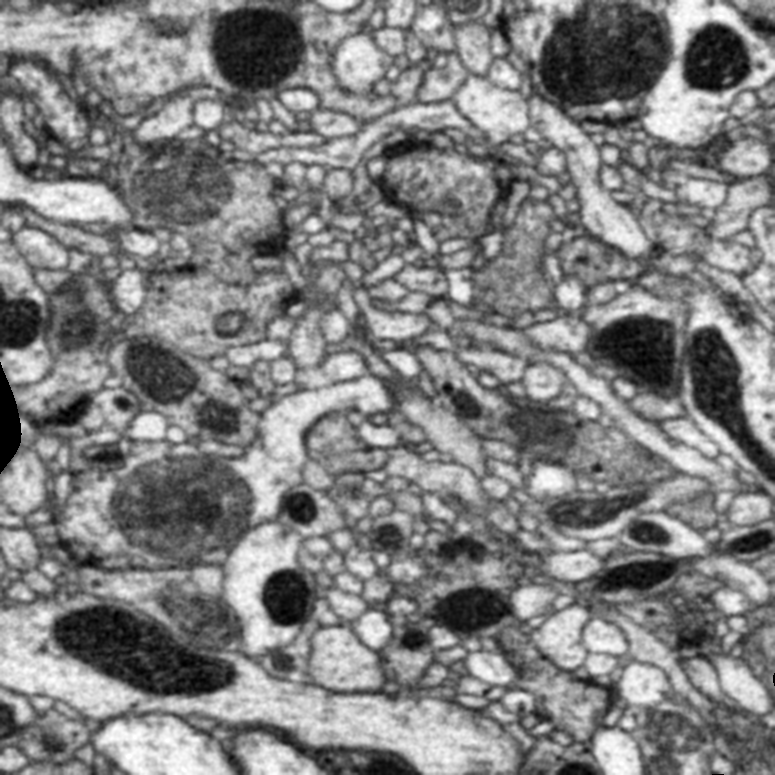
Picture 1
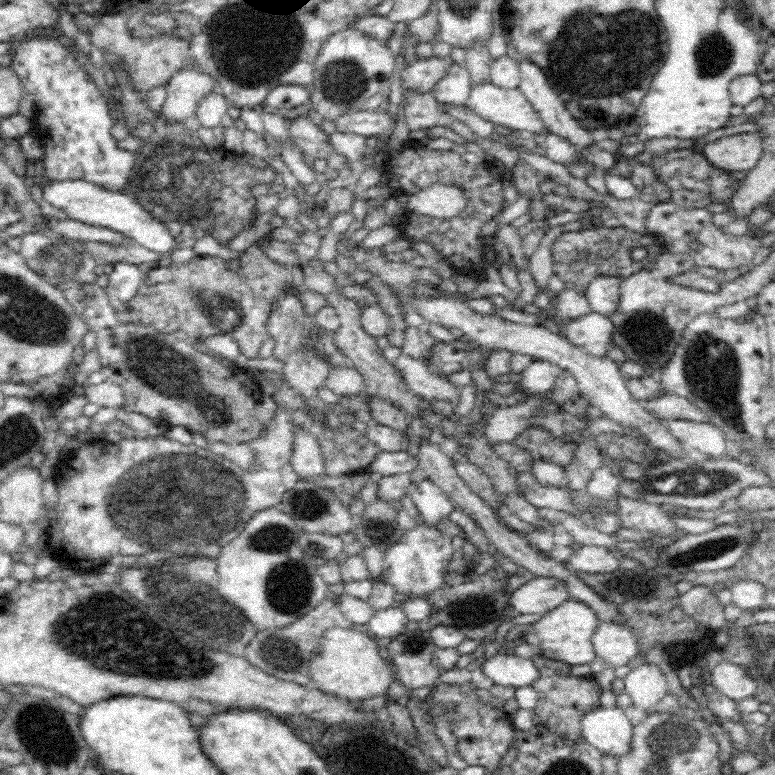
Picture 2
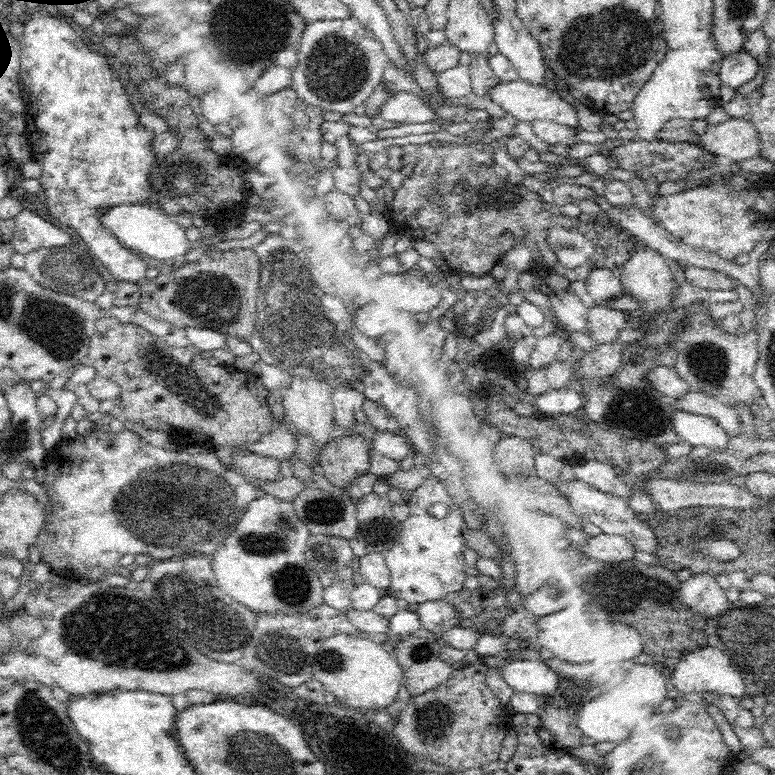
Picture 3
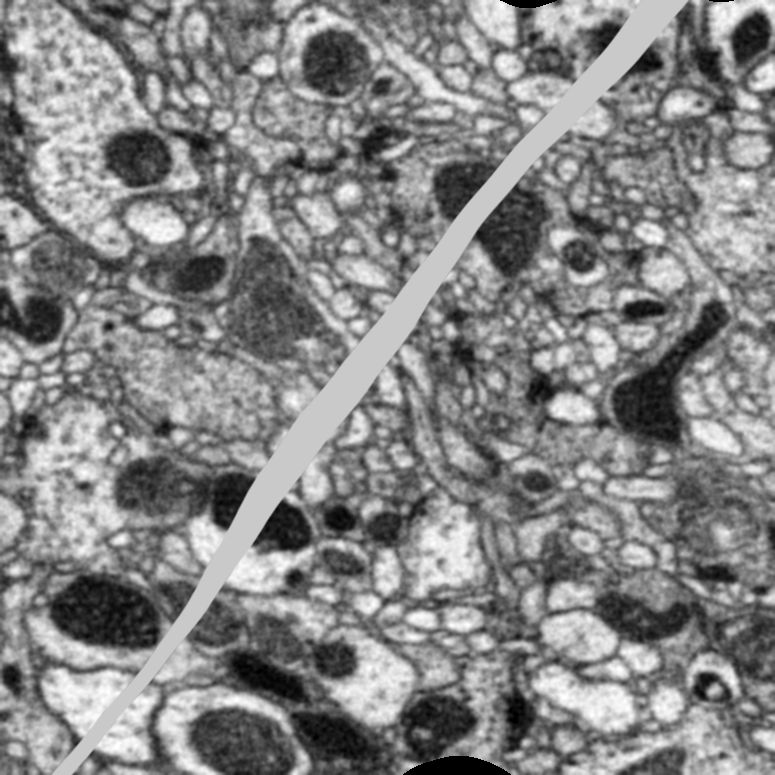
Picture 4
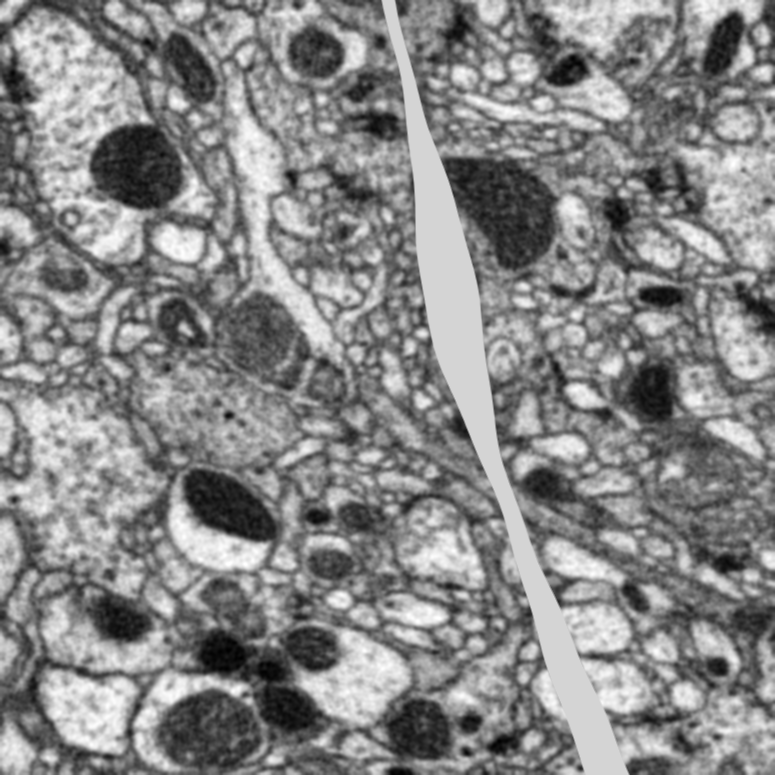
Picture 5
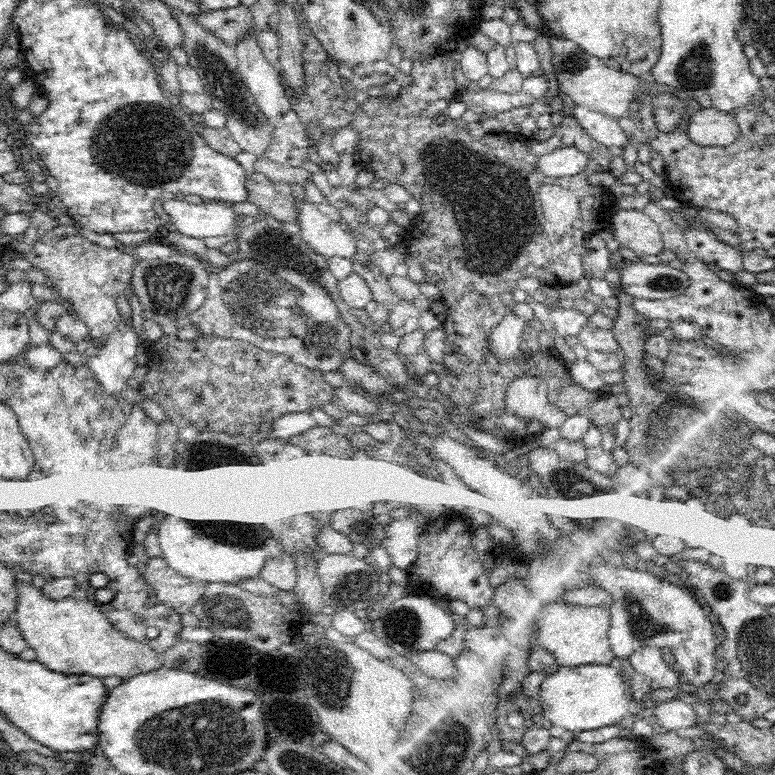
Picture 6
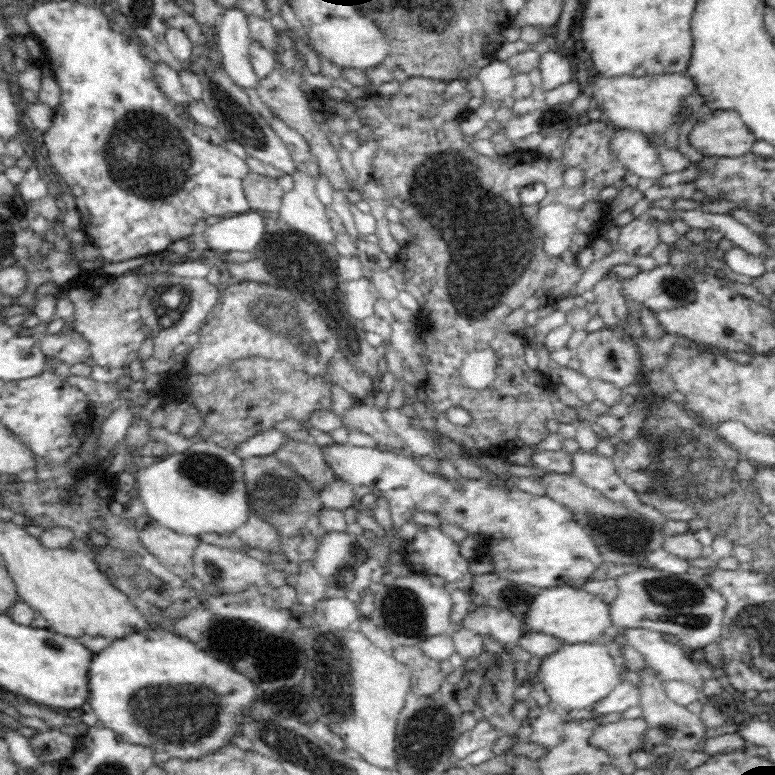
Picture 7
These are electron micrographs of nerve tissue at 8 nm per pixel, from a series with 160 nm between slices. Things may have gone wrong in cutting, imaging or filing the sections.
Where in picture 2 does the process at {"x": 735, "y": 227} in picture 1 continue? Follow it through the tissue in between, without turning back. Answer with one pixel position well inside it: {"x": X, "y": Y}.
{"x": 774, "y": 165}

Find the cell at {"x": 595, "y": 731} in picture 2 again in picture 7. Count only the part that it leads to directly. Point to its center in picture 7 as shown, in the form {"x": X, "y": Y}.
{"x": 579, "y": 676}

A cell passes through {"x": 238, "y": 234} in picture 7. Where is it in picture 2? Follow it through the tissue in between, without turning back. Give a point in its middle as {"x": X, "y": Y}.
{"x": 112, "y": 210}

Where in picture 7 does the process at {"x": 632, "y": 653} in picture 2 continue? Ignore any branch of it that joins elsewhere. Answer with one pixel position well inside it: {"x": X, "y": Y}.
{"x": 672, "y": 660}

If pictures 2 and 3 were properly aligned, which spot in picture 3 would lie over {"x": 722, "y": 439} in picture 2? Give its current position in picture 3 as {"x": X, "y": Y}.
{"x": 718, "y": 433}

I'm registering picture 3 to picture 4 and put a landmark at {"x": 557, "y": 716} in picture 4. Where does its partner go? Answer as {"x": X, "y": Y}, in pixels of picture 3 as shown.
{"x": 549, "y": 713}

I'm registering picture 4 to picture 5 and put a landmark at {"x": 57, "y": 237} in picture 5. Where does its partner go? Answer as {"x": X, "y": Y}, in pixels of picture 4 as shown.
{"x": 53, "y": 228}

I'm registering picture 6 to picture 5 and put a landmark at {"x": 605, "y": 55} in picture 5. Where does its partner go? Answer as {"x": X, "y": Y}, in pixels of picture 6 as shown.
{"x": 595, "y": 53}

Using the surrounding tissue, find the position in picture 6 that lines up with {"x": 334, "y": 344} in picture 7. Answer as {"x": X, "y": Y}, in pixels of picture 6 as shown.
{"x": 330, "y": 334}

